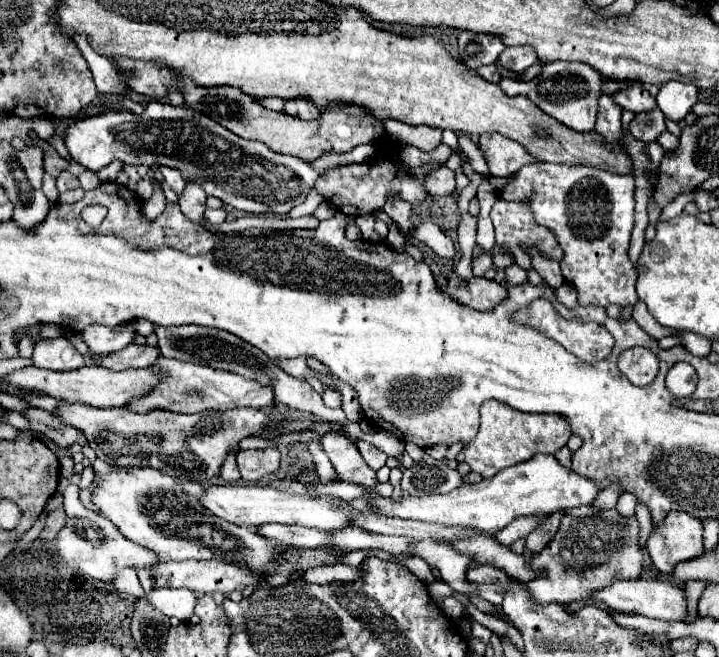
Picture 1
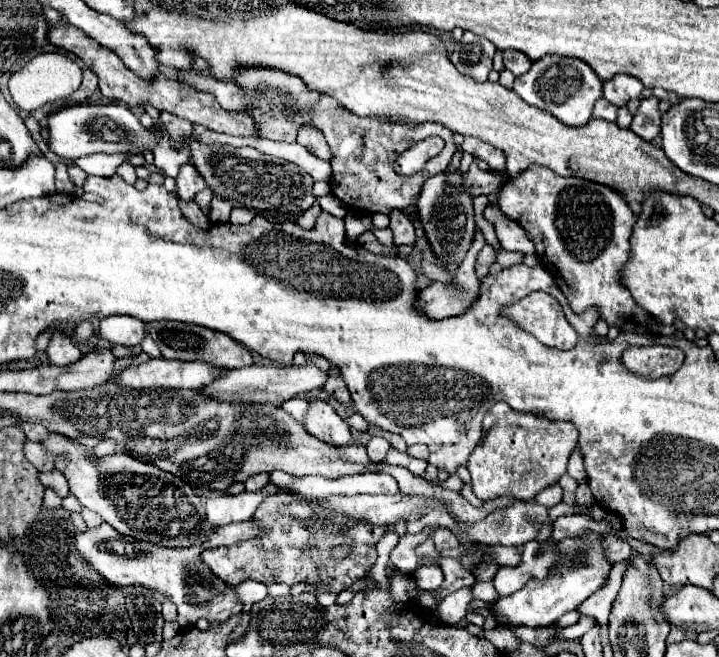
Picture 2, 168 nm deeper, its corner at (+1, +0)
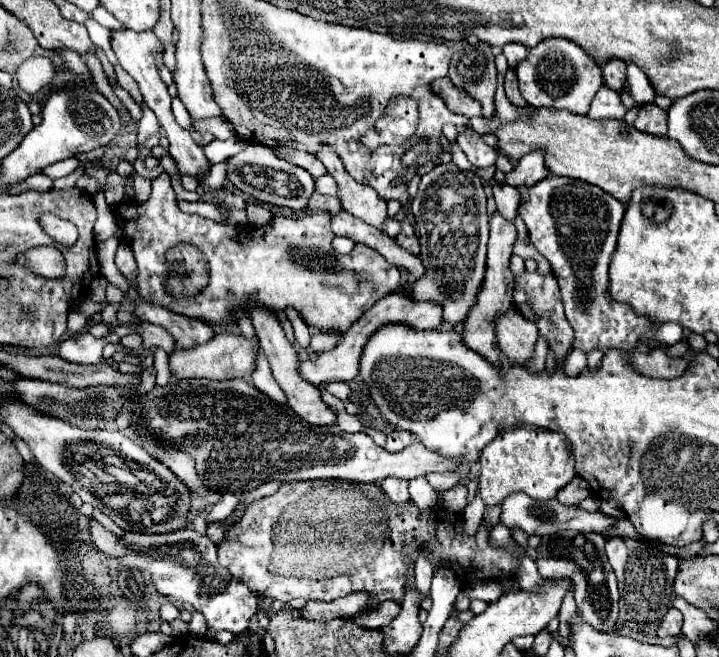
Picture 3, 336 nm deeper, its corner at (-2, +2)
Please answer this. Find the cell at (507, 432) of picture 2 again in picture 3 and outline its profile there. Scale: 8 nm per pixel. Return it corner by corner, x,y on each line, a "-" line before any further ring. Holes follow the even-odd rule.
529,427
501,431
481,453
479,495
487,507
499,505
505,497
519,491
527,493
531,499
555,499
557,493
575,477
573,463
565,435

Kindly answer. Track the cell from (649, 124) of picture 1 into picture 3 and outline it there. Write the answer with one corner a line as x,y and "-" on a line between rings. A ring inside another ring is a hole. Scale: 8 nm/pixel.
655,103
643,105
635,119
635,127
651,135
667,135
667,111
659,109

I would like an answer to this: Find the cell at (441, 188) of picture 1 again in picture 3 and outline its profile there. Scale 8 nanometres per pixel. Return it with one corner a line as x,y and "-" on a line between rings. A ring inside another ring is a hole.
541,149
531,151
529,155
523,155
519,165
515,165
515,169
511,173
507,173
505,183
531,187
531,185
539,183
541,179
549,177
549,169
545,167
543,157
545,157
545,151
541,151

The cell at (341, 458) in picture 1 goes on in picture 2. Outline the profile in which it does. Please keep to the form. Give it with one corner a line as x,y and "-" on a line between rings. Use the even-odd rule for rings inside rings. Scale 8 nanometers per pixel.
312,399
306,415
306,431
320,441
328,441
328,445
350,445
352,435
350,427
338,417
338,413
326,403

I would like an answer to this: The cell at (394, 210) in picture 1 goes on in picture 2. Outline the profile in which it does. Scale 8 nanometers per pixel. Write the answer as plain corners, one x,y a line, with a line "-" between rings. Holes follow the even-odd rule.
394,209
390,213
390,229
394,233
394,245
414,245
414,225
404,211

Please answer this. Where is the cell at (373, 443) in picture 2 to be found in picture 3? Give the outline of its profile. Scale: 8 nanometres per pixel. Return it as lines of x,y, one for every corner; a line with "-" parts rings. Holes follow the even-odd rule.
397,429
397,431
393,431
391,435
387,435
387,445
385,445
385,449
397,453
397,451
403,451
405,447
409,447
411,443
413,443
413,433

